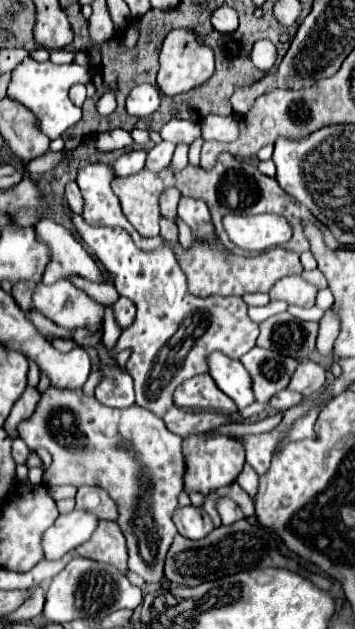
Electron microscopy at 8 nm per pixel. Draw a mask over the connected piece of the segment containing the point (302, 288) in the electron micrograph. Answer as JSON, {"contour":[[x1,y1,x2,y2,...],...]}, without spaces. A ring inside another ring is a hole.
{"contour":[[288,275,288,277,282,277,282,281,276,281,268,293,270,293,270,299,284,299,290,305,312,307,316,303,318,287,308,283,300,275]]}

